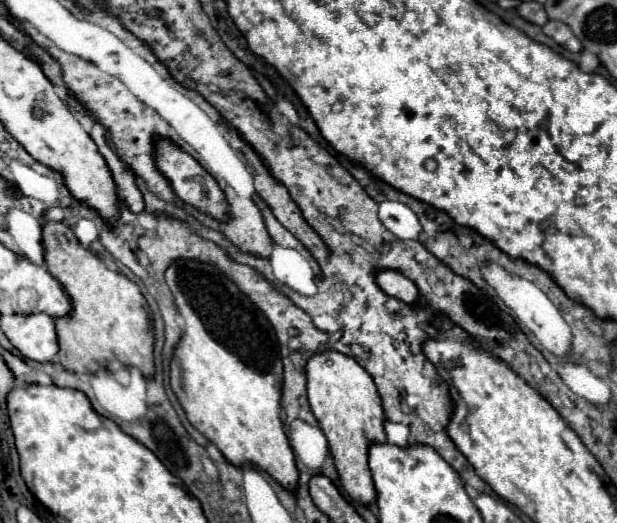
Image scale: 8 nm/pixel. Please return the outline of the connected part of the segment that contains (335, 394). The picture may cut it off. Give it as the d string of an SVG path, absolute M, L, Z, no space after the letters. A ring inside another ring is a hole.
M335 350L313 354L307 360L305 370L309 404L329 442L329 452L333 456L341 484L353 500L369 504L375 500L375 486L367 466L367 450L375 442L385 442L385 414L375 384L367 370L355 358Z

